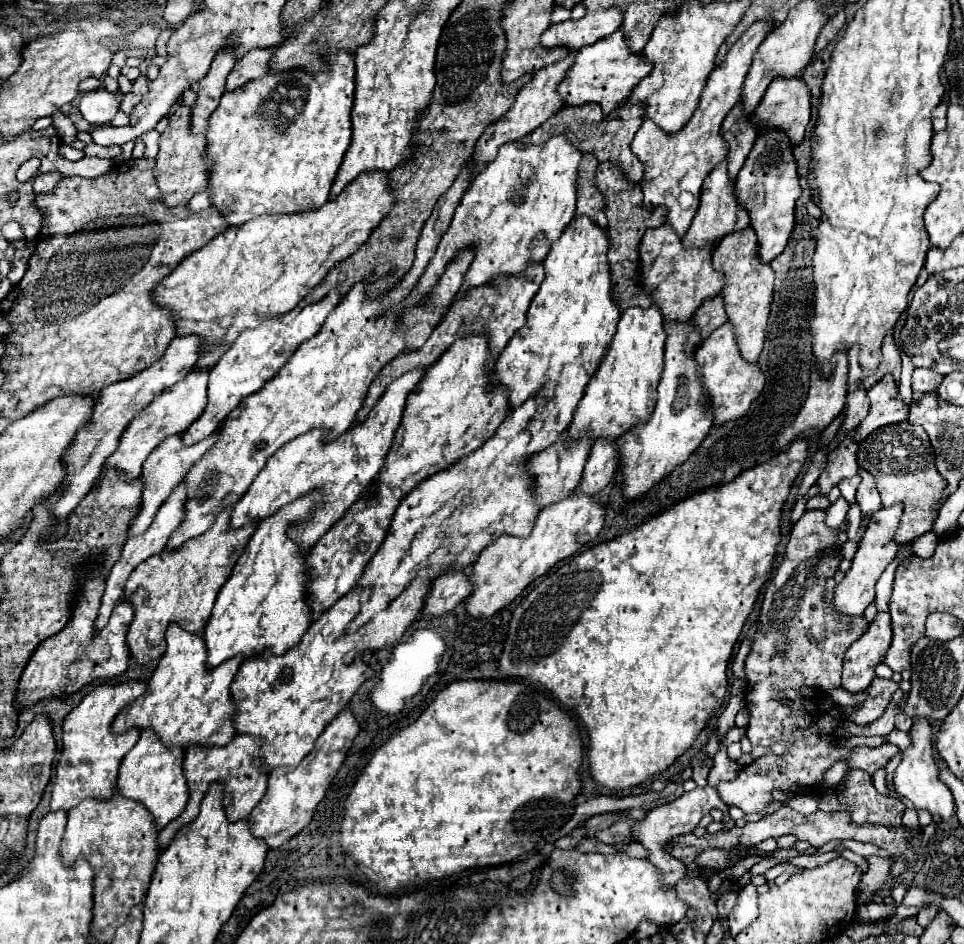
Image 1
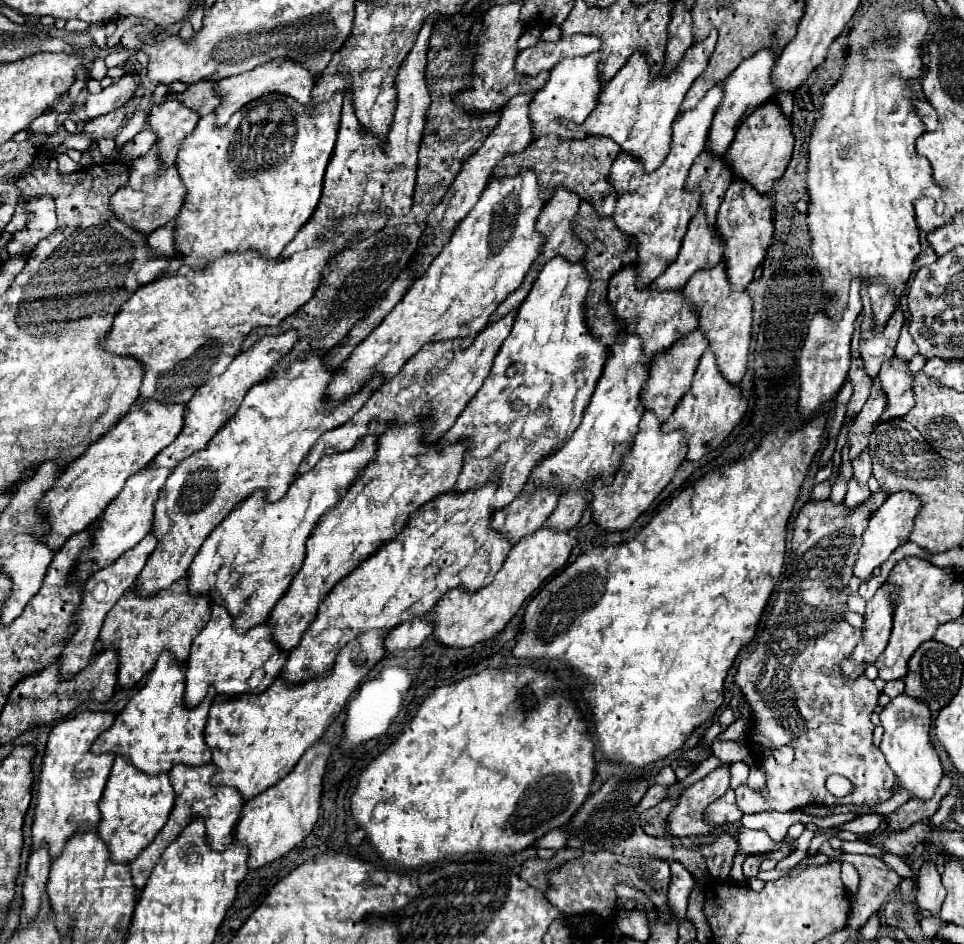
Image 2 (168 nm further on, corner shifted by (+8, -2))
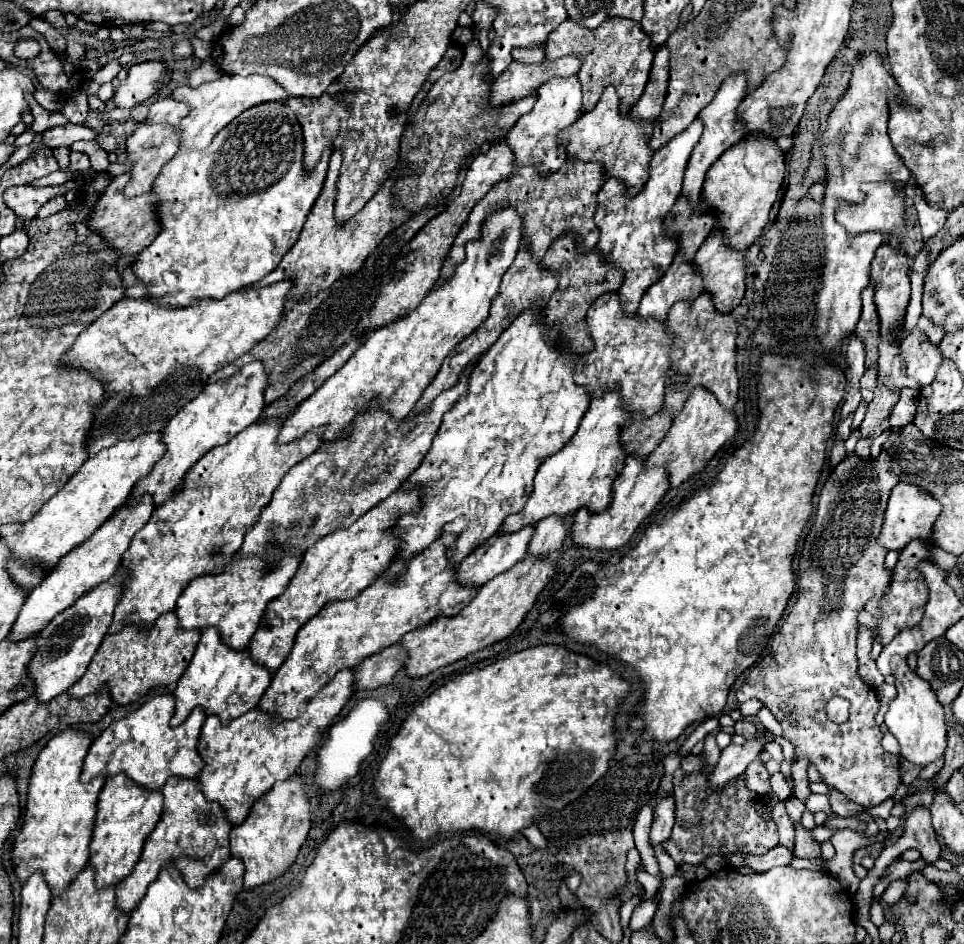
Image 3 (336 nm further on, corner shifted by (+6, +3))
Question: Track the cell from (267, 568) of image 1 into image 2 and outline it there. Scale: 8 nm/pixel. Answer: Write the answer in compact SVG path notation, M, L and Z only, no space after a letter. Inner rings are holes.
M212 604L210 622L194 638L190 658L186 662L186 708L194 708L208 694L208 686L216 688L216 696L238 698L244 694L262 694L280 676L286 664L286 654L272 642L272 628L264 622L250 628L246 634L238 634L232 626L232 618L226 608Z

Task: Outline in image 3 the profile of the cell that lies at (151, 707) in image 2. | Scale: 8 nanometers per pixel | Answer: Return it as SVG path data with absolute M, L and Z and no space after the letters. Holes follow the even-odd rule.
M172 693L152 697L142 707L138 707L130 715L122 717L120 721L104 729L102 735L94 739L94 743L88 749L80 779L90 781L96 775L112 777L122 771L130 779L140 783L142 787L160 789L166 783L166 779L172 775L196 777L204 767L204 761L196 745L198 745L198 737L206 719L206 713L204 709L196 707L182 725L172 727L170 719L174 715L174 703L176 699Z

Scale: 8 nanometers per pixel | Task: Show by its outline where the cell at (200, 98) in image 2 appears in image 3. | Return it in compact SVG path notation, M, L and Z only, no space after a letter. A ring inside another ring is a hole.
M164 97L150 105L148 121L178 125L188 113L190 113L190 107L184 101L176 101L174 97Z

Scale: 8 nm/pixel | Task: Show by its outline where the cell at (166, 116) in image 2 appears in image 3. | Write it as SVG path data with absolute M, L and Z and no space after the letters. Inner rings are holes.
M140 123L140 127L128 137L126 141L126 149L130 159L134 159L134 167L132 167L132 179L124 189L126 197L136 197L142 193L152 191L152 185L156 181L156 177L160 175L162 167L172 159L172 155L178 151L180 147L180 131L176 125L164 125L164 123Z

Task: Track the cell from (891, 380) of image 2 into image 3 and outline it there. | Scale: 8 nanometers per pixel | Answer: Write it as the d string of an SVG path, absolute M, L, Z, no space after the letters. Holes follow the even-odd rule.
M908 335L902 341L900 357L906 367L906 375L914 377L920 383L920 387L930 385L938 365L942 363L940 349L934 347L928 339L922 339L918 335Z

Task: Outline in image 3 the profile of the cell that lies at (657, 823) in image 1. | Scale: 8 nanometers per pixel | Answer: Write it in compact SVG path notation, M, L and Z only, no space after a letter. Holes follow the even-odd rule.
M760 733L756 739L750 739L744 745L730 743L726 749L722 749L720 761L708 777L708 789L722 791L728 781L740 777L744 773L744 769L748 767L748 763L752 763L756 759L756 755L762 751L764 741L772 741L772 735Z

